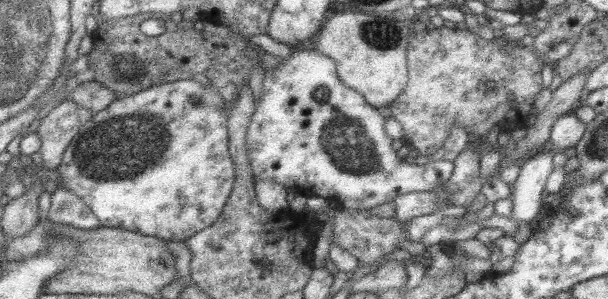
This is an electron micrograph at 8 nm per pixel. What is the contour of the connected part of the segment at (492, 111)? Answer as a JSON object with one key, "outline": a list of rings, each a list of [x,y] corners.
{"outline":[[[431,27],[424,30],[421,33],[413,34],[411,39],[411,45],[408,51],[408,64],[410,67],[410,81],[408,88],[401,93],[401,96],[395,100],[391,105],[390,109],[392,111],[392,116],[400,121],[403,125],[405,131],[404,142],[411,145],[413,153],[418,153],[421,155],[431,156],[434,155],[441,147],[443,147],[445,140],[448,139],[450,135],[449,129],[453,123],[459,123],[467,129],[467,134],[469,134],[469,140],[475,141],[475,143],[485,144],[485,137],[491,127],[498,127],[499,131],[511,131],[517,128],[525,128],[527,117],[529,116],[529,109],[534,106],[535,95],[542,89],[540,81],[541,67],[544,64],[543,59],[539,55],[535,54],[533,50],[520,45],[519,42],[509,41],[503,36],[495,37],[491,40],[485,40],[476,33],[465,31],[454,31],[453,29],[448,29],[447,27],[441,27],[436,29]]]}

